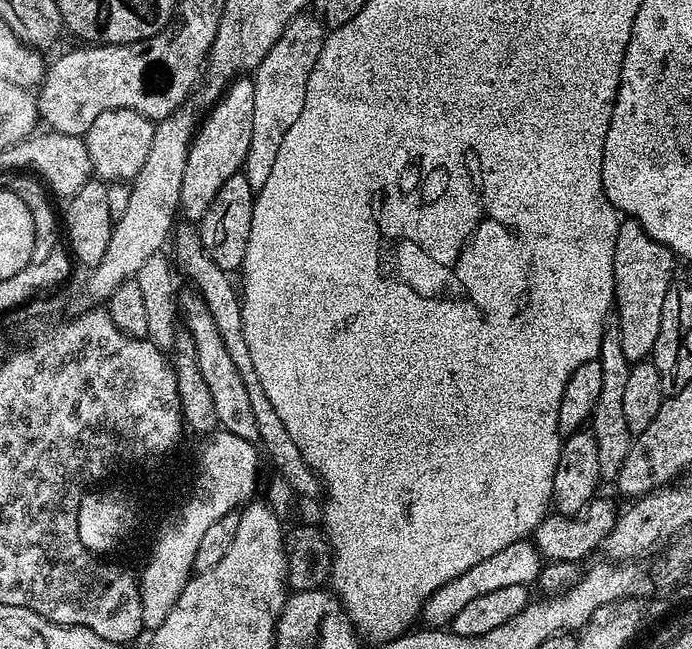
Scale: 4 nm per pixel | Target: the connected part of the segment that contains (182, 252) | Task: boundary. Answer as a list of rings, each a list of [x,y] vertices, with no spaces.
[[[180,222],[175,225],[174,228],[174,240],[176,236],[176,260],[174,256],[174,264],[177,269],[180,268],[188,275],[188,280],[191,287],[194,289],[196,295],[201,296],[204,299],[206,306],[208,307],[210,317],[213,318],[214,324],[217,326],[218,334],[221,336],[221,340],[226,351],[230,354],[230,359],[234,362],[234,367],[238,370],[238,375],[242,378],[242,383],[246,388],[252,388],[252,384],[262,384],[262,381],[258,378],[258,369],[254,366],[254,358],[250,358],[250,346],[246,346],[244,341],[244,332],[242,331],[242,314],[240,313],[240,297],[238,295],[237,285],[234,283],[233,277],[229,273],[223,272],[218,266],[214,266],[214,262],[206,250],[202,246],[200,241],[199,231],[191,223]]]

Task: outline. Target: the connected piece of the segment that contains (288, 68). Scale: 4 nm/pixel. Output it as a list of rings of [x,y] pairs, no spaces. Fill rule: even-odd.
[[[301,14],[295,16],[282,30],[282,38],[270,46],[266,58],[256,67],[251,77],[254,86],[254,130],[250,133],[250,150],[246,150],[244,176],[250,182],[253,193],[266,186],[266,178],[270,178],[270,170],[274,170],[274,162],[278,162],[278,146],[282,146],[282,138],[286,138],[286,130],[294,126],[298,114],[302,114],[302,102],[306,102],[306,86],[310,78],[310,70],[318,62],[324,49],[326,28],[321,17]]]

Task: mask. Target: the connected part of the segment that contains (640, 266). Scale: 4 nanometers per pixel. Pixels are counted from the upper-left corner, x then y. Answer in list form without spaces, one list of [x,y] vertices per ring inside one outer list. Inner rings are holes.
[[[632,217],[621,219],[614,246],[614,314],[618,316],[616,327],[622,352],[629,363],[647,359],[661,330],[662,305],[666,291],[674,282],[672,272],[676,257],[668,247],[650,238],[640,223]]]

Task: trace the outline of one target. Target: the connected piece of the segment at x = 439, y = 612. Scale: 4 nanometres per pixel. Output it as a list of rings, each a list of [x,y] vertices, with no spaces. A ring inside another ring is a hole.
[[[525,538],[518,542],[510,542],[510,546],[502,546],[498,554],[478,562],[478,566],[470,566],[466,574],[458,574],[446,586],[439,588],[432,597],[424,603],[422,620],[428,626],[448,626],[469,602],[474,602],[482,594],[490,594],[490,590],[502,590],[505,586],[522,586],[528,588],[535,585],[542,567],[542,557],[535,543]]]

